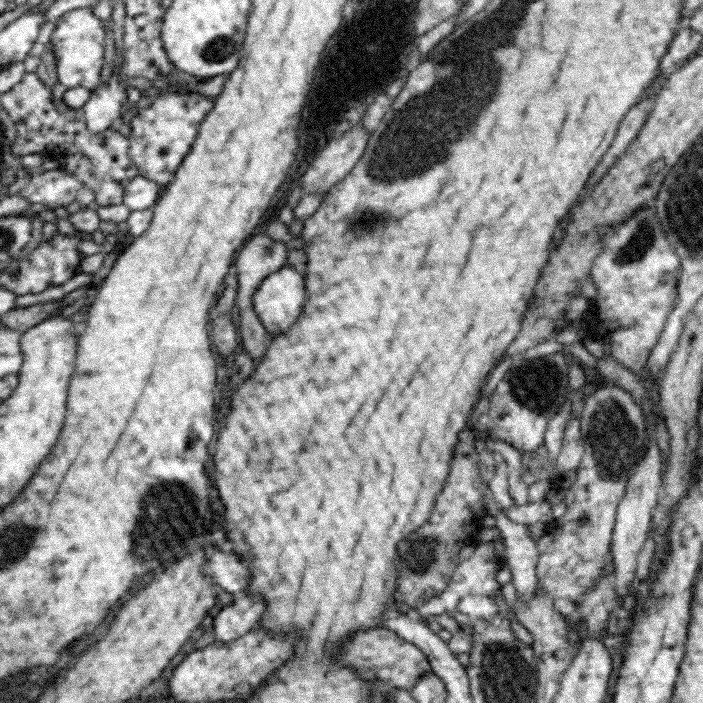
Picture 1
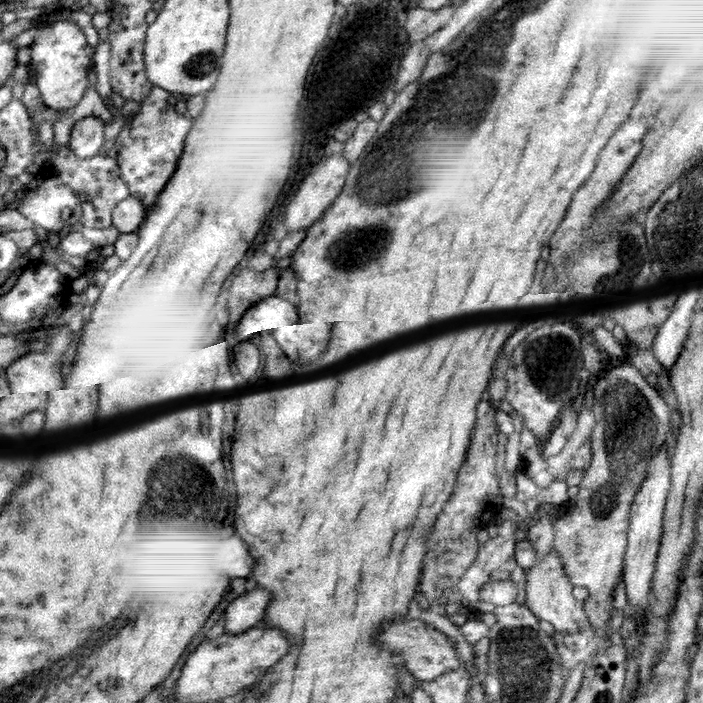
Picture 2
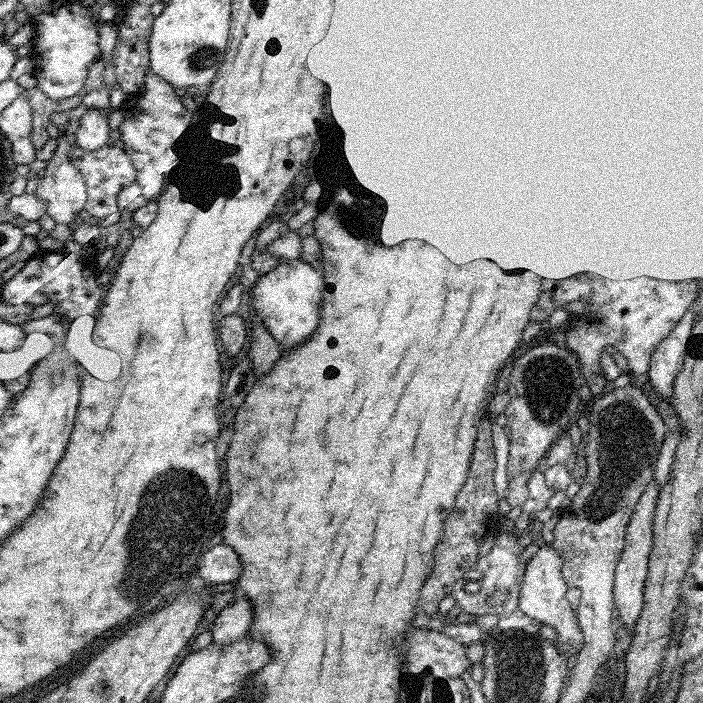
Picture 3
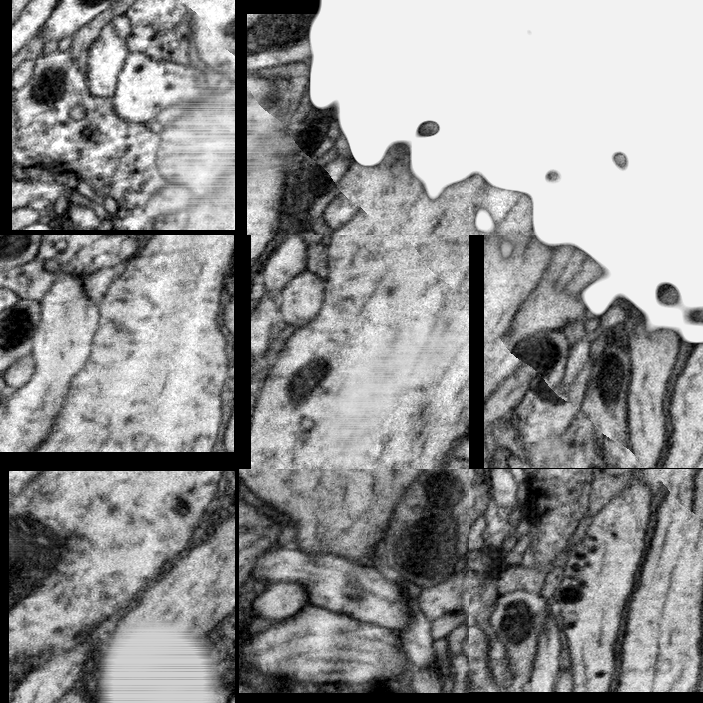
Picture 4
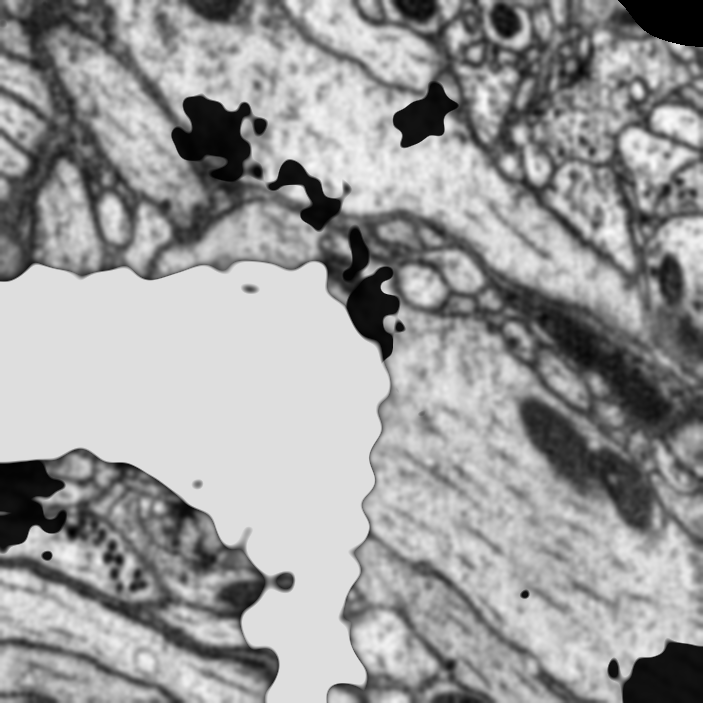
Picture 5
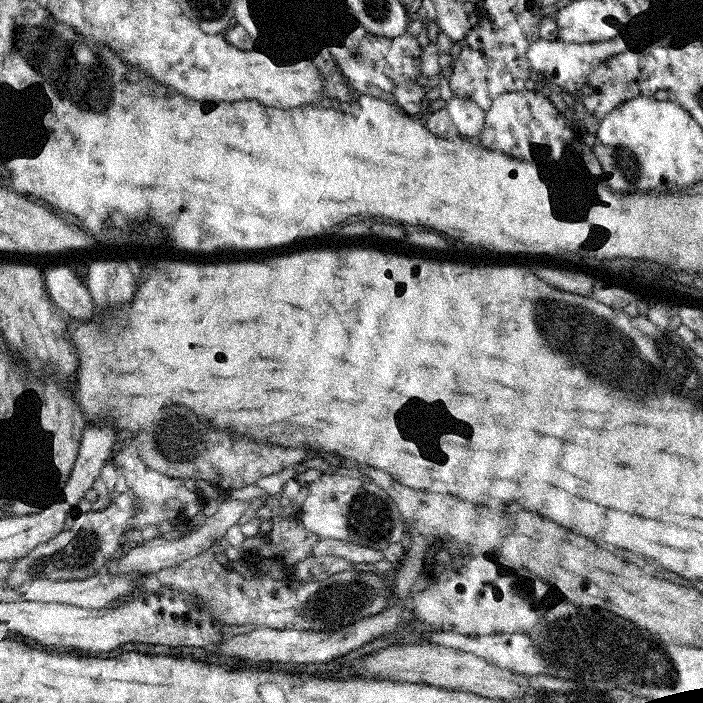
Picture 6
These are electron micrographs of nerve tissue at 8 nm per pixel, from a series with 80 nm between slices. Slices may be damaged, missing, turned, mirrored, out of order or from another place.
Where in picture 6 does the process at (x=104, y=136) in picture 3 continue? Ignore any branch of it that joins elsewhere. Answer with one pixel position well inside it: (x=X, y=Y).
(x=570, y=66)

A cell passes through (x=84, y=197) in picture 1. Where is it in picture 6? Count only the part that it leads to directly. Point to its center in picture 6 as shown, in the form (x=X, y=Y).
(x=452, y=21)

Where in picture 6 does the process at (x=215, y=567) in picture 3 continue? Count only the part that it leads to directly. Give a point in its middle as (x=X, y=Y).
(x=110, y=281)

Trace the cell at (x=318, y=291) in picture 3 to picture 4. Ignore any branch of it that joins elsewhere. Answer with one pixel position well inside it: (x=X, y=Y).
(x=301, y=300)

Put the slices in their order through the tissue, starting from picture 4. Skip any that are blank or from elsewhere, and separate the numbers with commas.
4, 5, 6, 1, 2, 3

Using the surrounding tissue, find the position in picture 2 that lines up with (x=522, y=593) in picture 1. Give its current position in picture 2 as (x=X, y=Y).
(x=537, y=580)

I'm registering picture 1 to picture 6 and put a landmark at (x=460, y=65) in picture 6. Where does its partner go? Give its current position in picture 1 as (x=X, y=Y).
(x=90, y=190)

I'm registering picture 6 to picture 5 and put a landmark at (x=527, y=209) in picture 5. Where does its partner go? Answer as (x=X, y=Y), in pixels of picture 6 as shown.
(x=473, y=165)

